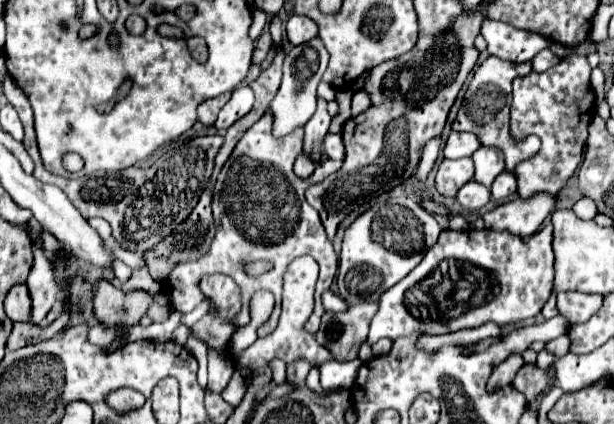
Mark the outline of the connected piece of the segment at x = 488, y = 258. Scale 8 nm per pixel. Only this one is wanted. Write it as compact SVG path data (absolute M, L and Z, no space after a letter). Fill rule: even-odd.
M551 223L525 241L517 235L489 229L443 231L439 241L427 251L423 263L381 295L367 341L375 343L381 337L399 339L411 333L441 335L481 327L487 321L503 325L535 317L553 291L551 241ZM443 259L453 261L455 271L443 273L441 281L435 281L433 273Z

